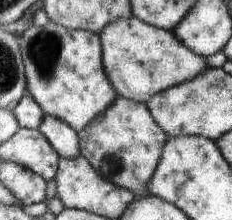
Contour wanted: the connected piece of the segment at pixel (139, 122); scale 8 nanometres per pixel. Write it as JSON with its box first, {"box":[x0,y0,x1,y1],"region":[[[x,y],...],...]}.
{"box":[77,96,168,197],"region":[[[118,96],[110,108],[77,134],[81,157],[101,178],[118,188],[130,190],[135,197],[148,195],[146,188],[150,188],[150,178],[156,171],[168,137],[156,124],[145,103]]]}

